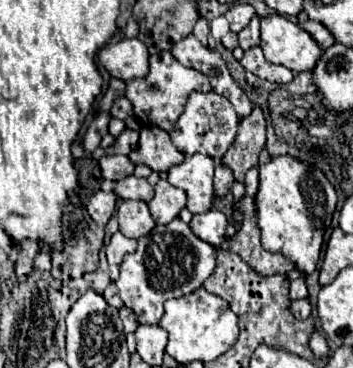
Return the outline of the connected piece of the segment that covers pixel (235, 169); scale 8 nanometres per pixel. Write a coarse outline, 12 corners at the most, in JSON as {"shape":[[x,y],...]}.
{"shape":[[255,106],[223,156],[237,182],[257,166],[265,118]]}

